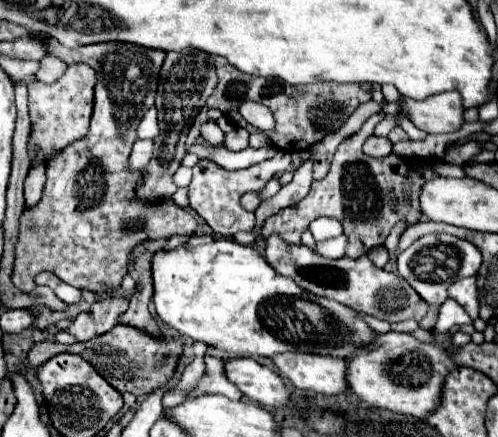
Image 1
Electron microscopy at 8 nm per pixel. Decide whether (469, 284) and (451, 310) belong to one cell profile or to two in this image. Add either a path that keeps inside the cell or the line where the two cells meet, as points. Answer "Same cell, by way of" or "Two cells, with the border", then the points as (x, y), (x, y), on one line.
Two cells, with the border (448, 297), (452, 297), (457, 303), (460, 303), (473, 320)

